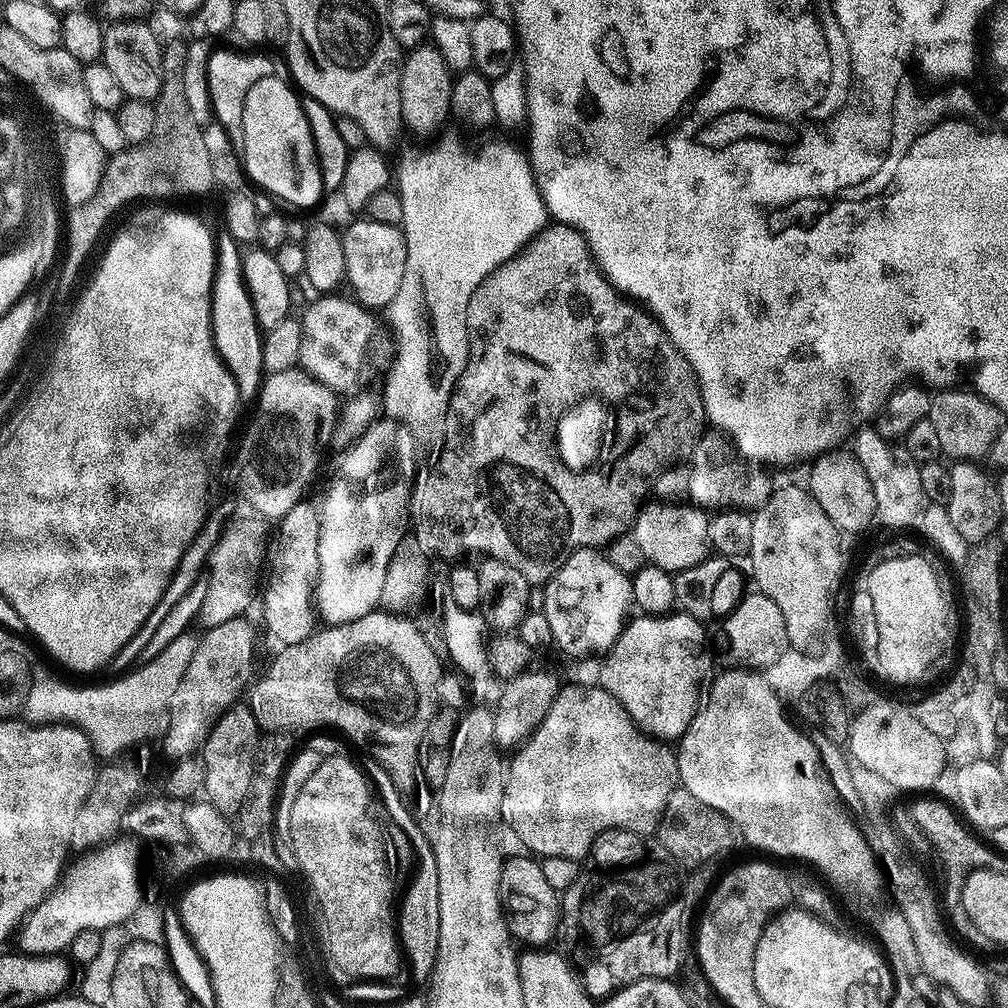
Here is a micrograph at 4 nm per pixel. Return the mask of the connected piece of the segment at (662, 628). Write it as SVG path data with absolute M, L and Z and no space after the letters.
M682 611L663 616L640 614L637 617L637 620L636 617L629 619L614 646L608 649L603 657L605 660L600 668L598 684L618 698L626 714L641 732L646 732L661 742L676 742L696 717L702 703L700 683L709 679L708 671L712 668L712 656L708 653L708 636L704 633L705 625Z

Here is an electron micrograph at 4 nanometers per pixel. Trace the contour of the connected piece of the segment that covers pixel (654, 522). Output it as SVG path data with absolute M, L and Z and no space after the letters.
M648 502L637 513L630 535L638 542L642 554L646 554L651 567L675 574L690 570L690 566L698 566L698 562L708 559L709 519L709 513L705 509L688 502Z

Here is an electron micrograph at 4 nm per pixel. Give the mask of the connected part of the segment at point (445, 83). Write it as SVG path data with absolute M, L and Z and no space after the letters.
M431 43L413 48L403 57L400 66L400 101L404 128L416 136L432 136L447 120L452 110L454 74L446 66L442 54Z

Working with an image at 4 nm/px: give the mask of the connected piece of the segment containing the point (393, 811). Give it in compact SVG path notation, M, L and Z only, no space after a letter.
M367 759L364 764L371 783L377 790L391 820L406 834L418 858L418 870L415 872L402 900L398 906L396 929L399 947L410 966L410 974L414 981L424 983L431 977L433 966L436 965L438 950L438 934L440 933L440 919L438 918L438 868L437 858L433 852L431 839L418 824L407 801L394 786L393 779L384 767L376 760Z

